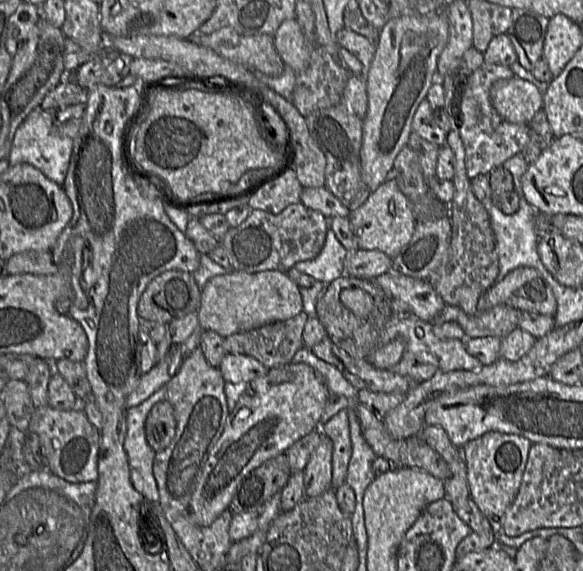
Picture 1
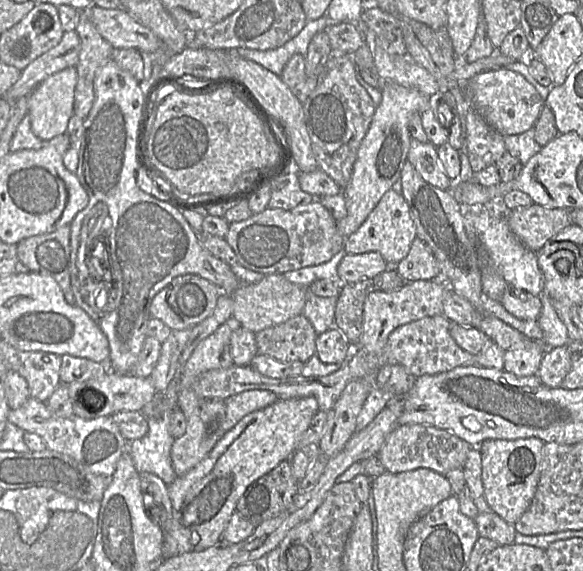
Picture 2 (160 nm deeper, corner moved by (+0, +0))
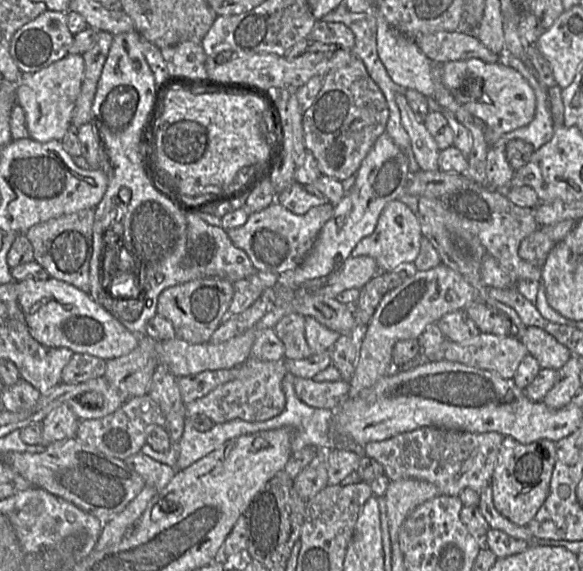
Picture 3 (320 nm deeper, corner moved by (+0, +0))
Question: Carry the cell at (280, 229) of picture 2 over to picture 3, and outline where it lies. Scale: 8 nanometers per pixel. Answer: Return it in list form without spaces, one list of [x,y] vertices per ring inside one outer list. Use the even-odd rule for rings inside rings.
[[[274,201],[265,209],[250,214],[244,225],[226,231],[232,243],[248,255],[256,271],[281,275],[293,271],[302,263],[320,230],[332,217],[333,210],[334,205],[325,203],[303,215],[296,215]]]

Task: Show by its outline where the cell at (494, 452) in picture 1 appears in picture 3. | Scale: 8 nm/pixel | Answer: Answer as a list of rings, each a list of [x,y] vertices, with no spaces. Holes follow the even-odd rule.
[[[504,437],[491,479],[492,499],[497,511],[518,526],[527,526],[546,500],[556,461],[556,442],[540,439],[521,444]]]

